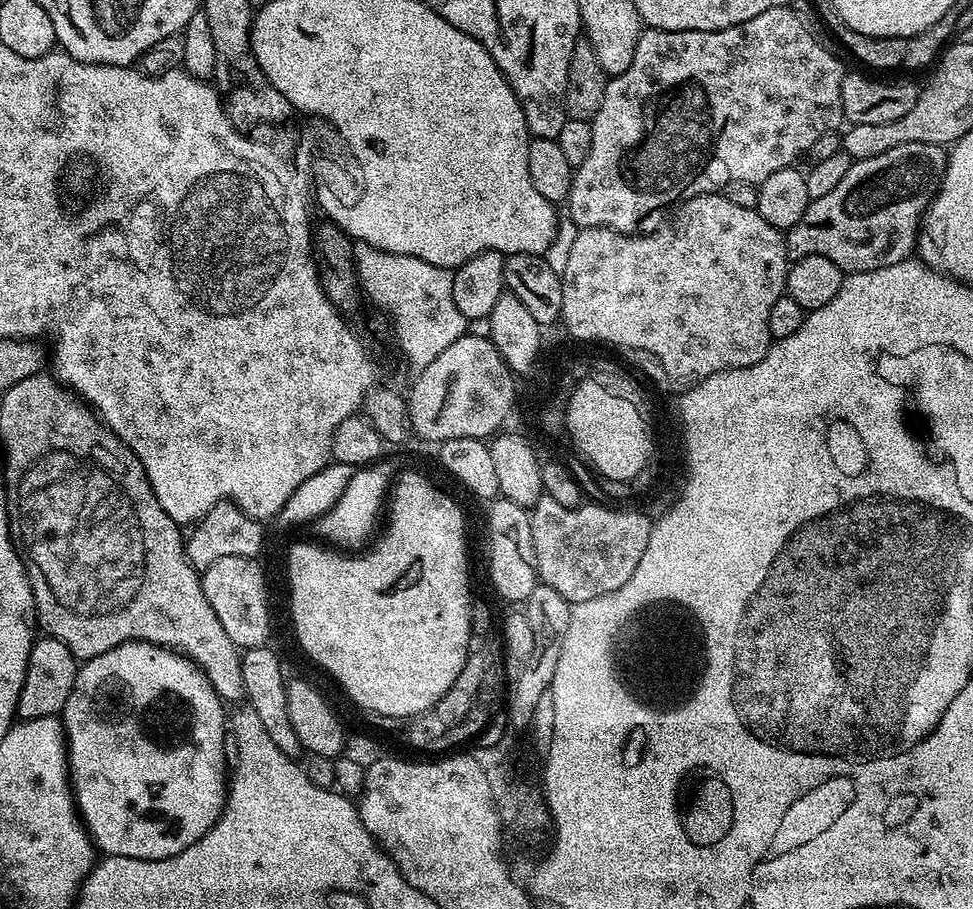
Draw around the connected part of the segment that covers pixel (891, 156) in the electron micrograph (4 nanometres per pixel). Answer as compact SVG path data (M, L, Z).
M906 142L902 146L886 150L886 154L853 162L850 170L846 170L846 175L842 177L842 182L838 182L830 194L809 200L806 214L802 214L794 227L787 229L784 248L788 252L789 261L801 260L810 254L822 254L822 258L830 258L830 262L834 262L834 266L838 266L845 274L851 274L880 270L909 259L918 244L924 211L936 195L947 164L948 152L945 145L930 142Z

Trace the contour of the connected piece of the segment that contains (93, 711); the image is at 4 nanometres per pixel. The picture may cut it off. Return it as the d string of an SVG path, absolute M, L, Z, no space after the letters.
M131 640L125 644L106 650L106 654L98 654L98 658L83 661L76 669L74 690L70 690L70 698L66 698L66 706L62 713L62 723L68 750L68 770L72 795L76 801L78 815L88 830L88 835L97 849L101 848L104 856L125 856L139 860L161 860L182 854L198 838L202 838L216 825L224 809L226 799L226 765L223 758L223 734L226 731L225 705L213 691L208 679L194 661L187 656L173 652L170 648L157 648L141 640Z

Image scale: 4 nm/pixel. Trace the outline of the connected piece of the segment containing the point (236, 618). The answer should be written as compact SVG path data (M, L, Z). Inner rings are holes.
M253 557L218 558L210 567L203 569L200 585L206 602L218 614L222 630L230 634L237 648L247 650L267 645L268 641L268 588L264 585L264 572Z

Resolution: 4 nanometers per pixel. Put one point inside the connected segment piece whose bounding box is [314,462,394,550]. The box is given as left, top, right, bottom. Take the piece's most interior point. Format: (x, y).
(350, 522)

